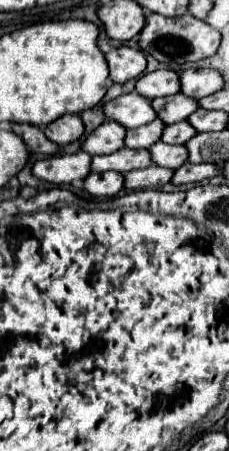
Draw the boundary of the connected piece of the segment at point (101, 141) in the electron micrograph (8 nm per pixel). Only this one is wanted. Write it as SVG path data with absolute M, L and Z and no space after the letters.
M104 121L100 127L96 127L82 143L82 151L88 155L106 155L114 153L116 149L124 147L124 133L126 129L120 127L114 121Z

